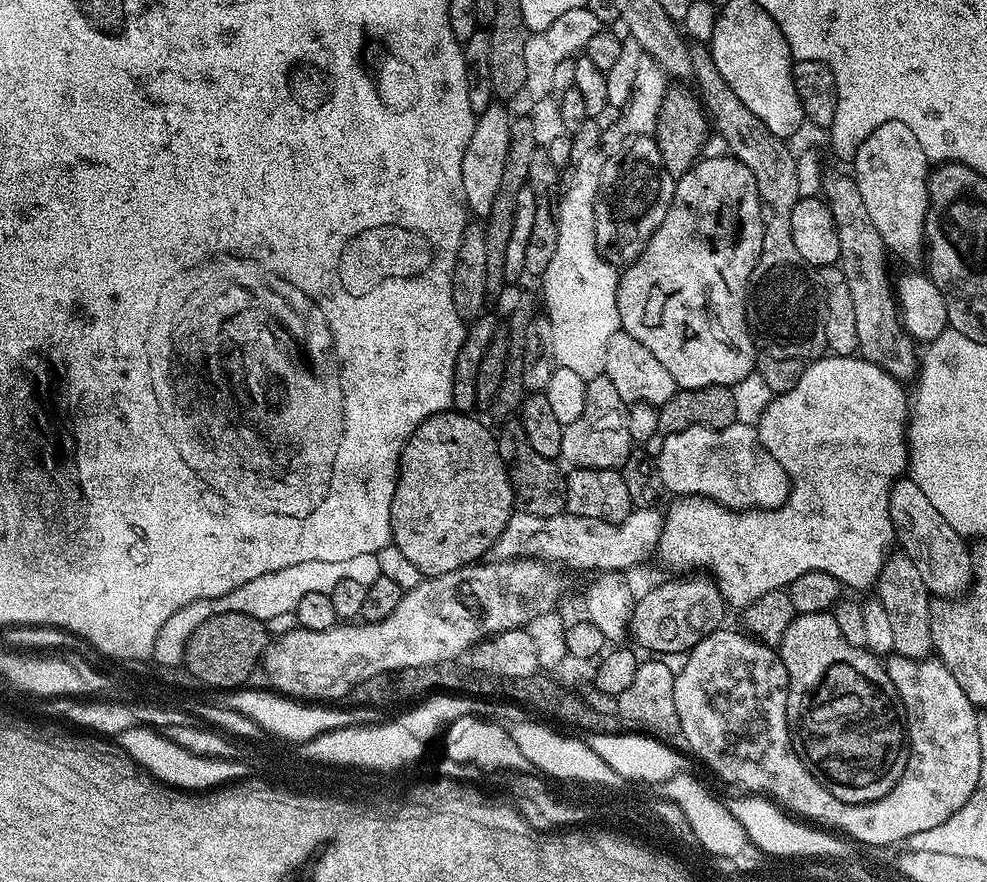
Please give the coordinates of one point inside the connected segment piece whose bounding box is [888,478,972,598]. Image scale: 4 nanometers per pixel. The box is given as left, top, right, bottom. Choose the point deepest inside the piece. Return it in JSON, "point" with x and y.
{"point":[938,552]}

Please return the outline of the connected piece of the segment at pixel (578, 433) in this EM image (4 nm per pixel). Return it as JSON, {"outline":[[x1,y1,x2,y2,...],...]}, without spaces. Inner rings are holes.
{"outline":[[606,375,596,376,586,386,586,406,574,422,564,425,559,459,572,468,623,469,626,458,634,451,632,424,628,421,629,405]]}

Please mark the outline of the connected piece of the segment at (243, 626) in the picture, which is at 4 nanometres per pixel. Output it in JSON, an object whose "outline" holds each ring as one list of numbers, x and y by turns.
{"outline":[[215,616,214,624,207,620,202,632,195,633,186,648,211,684,236,684,236,680,244,680,244,676,248,676,248,668,252,668,256,652,267,650,270,635,264,628,267,627,254,617]]}

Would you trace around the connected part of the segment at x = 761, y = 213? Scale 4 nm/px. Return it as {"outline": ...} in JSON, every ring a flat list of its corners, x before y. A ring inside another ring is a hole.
{"outline":[[731,154,724,156,708,156,697,159,692,167,685,170,676,180,676,189,670,202,670,210,666,210,666,218,656,228,656,232,648,240,641,254,633,264,627,265,619,273,620,285,616,291,618,302,618,314,620,315,620,327,629,332,666,370,670,370,670,378,674,378,677,389,682,388,705,388,706,386,733,386,753,372,757,360,757,345,749,329,746,319,746,301,748,299,748,280,752,277,754,266,760,261,762,250,762,238,766,223,766,212,760,203,758,194,758,182,754,182,754,174,740,160]]}

